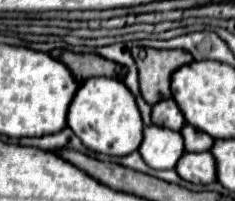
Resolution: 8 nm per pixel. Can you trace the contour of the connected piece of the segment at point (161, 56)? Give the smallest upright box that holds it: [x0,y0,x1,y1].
[132,48,192,104]

